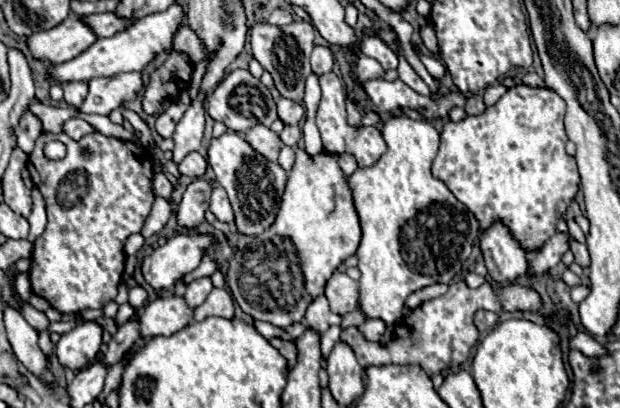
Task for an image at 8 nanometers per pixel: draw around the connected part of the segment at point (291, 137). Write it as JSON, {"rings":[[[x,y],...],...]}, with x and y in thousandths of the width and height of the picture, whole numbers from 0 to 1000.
{"rings":[[[463,304],[450,333],[453,333],[453,343],[456,343],[463,358],[479,358],[482,343],[485,343],[485,333],[489,333],[489,324],[485,324],[482,309],[466,309],[466,304]]]}

